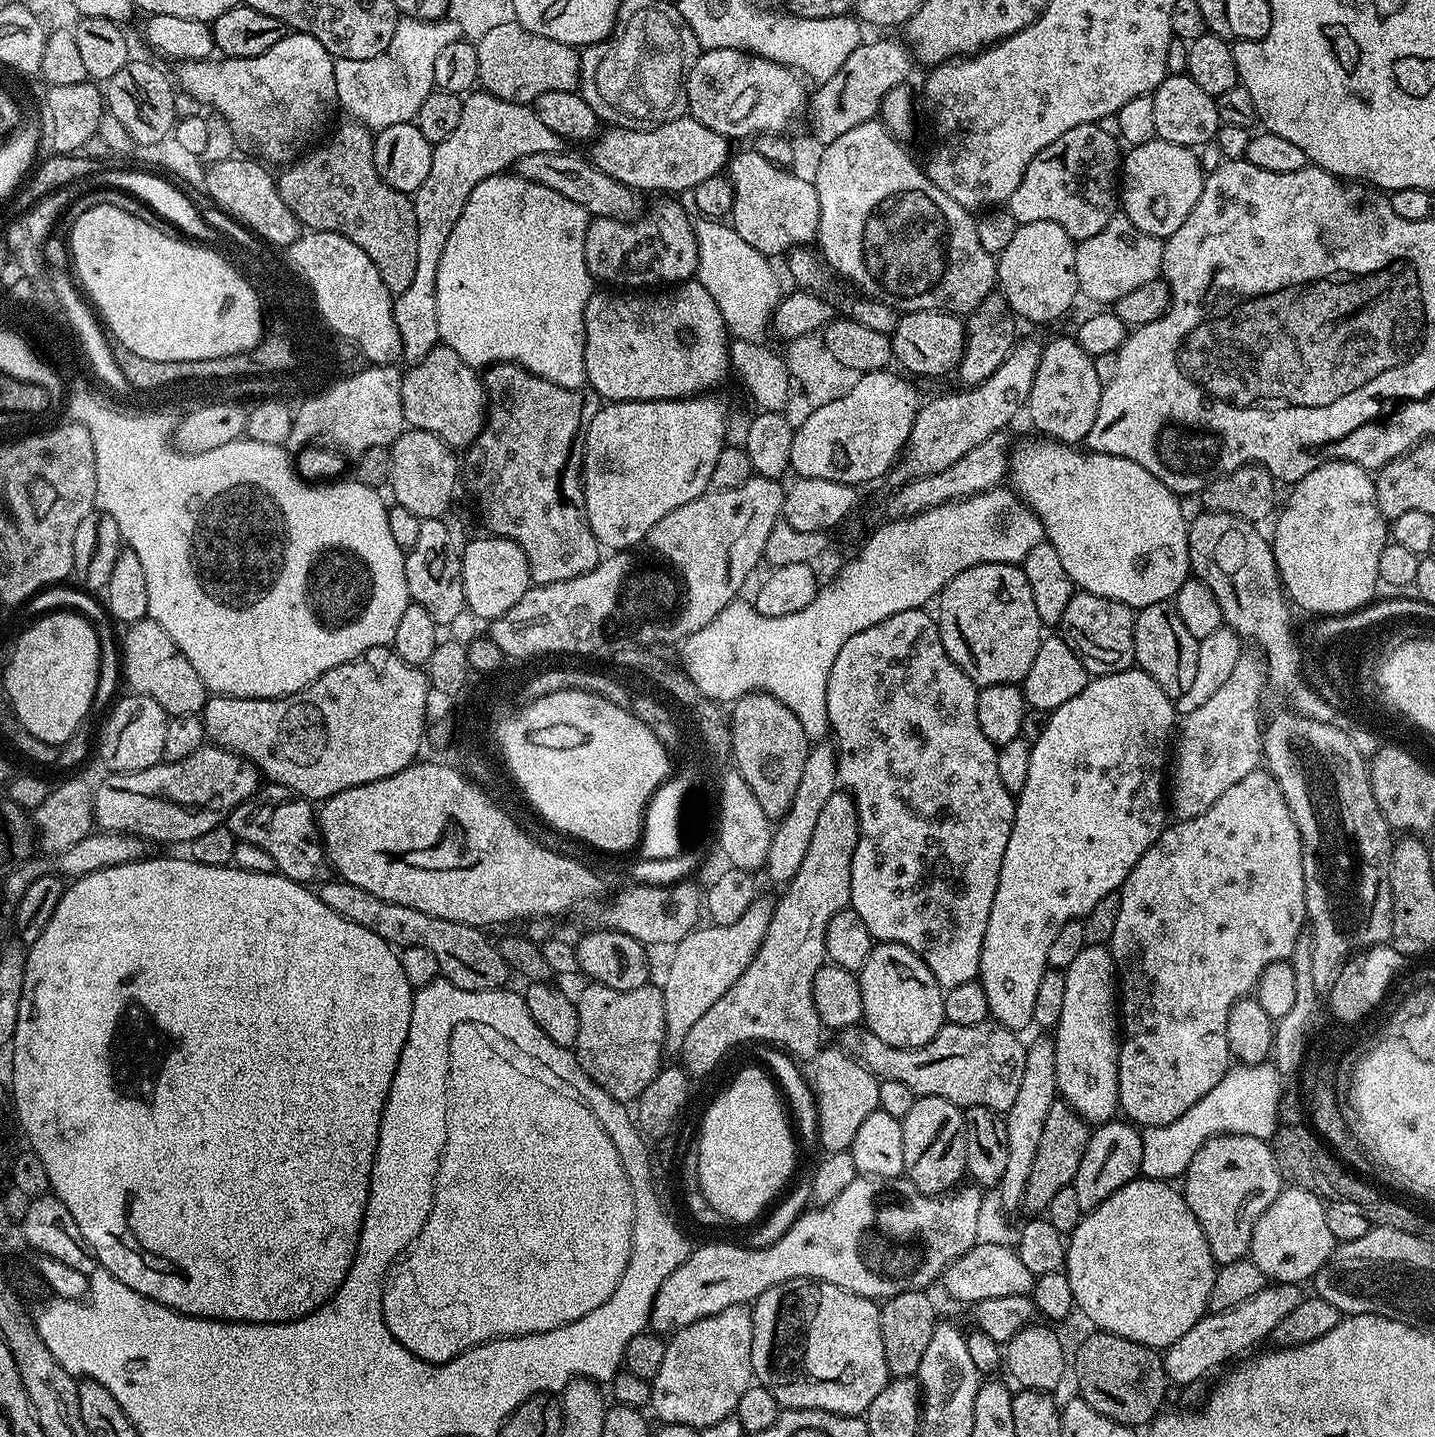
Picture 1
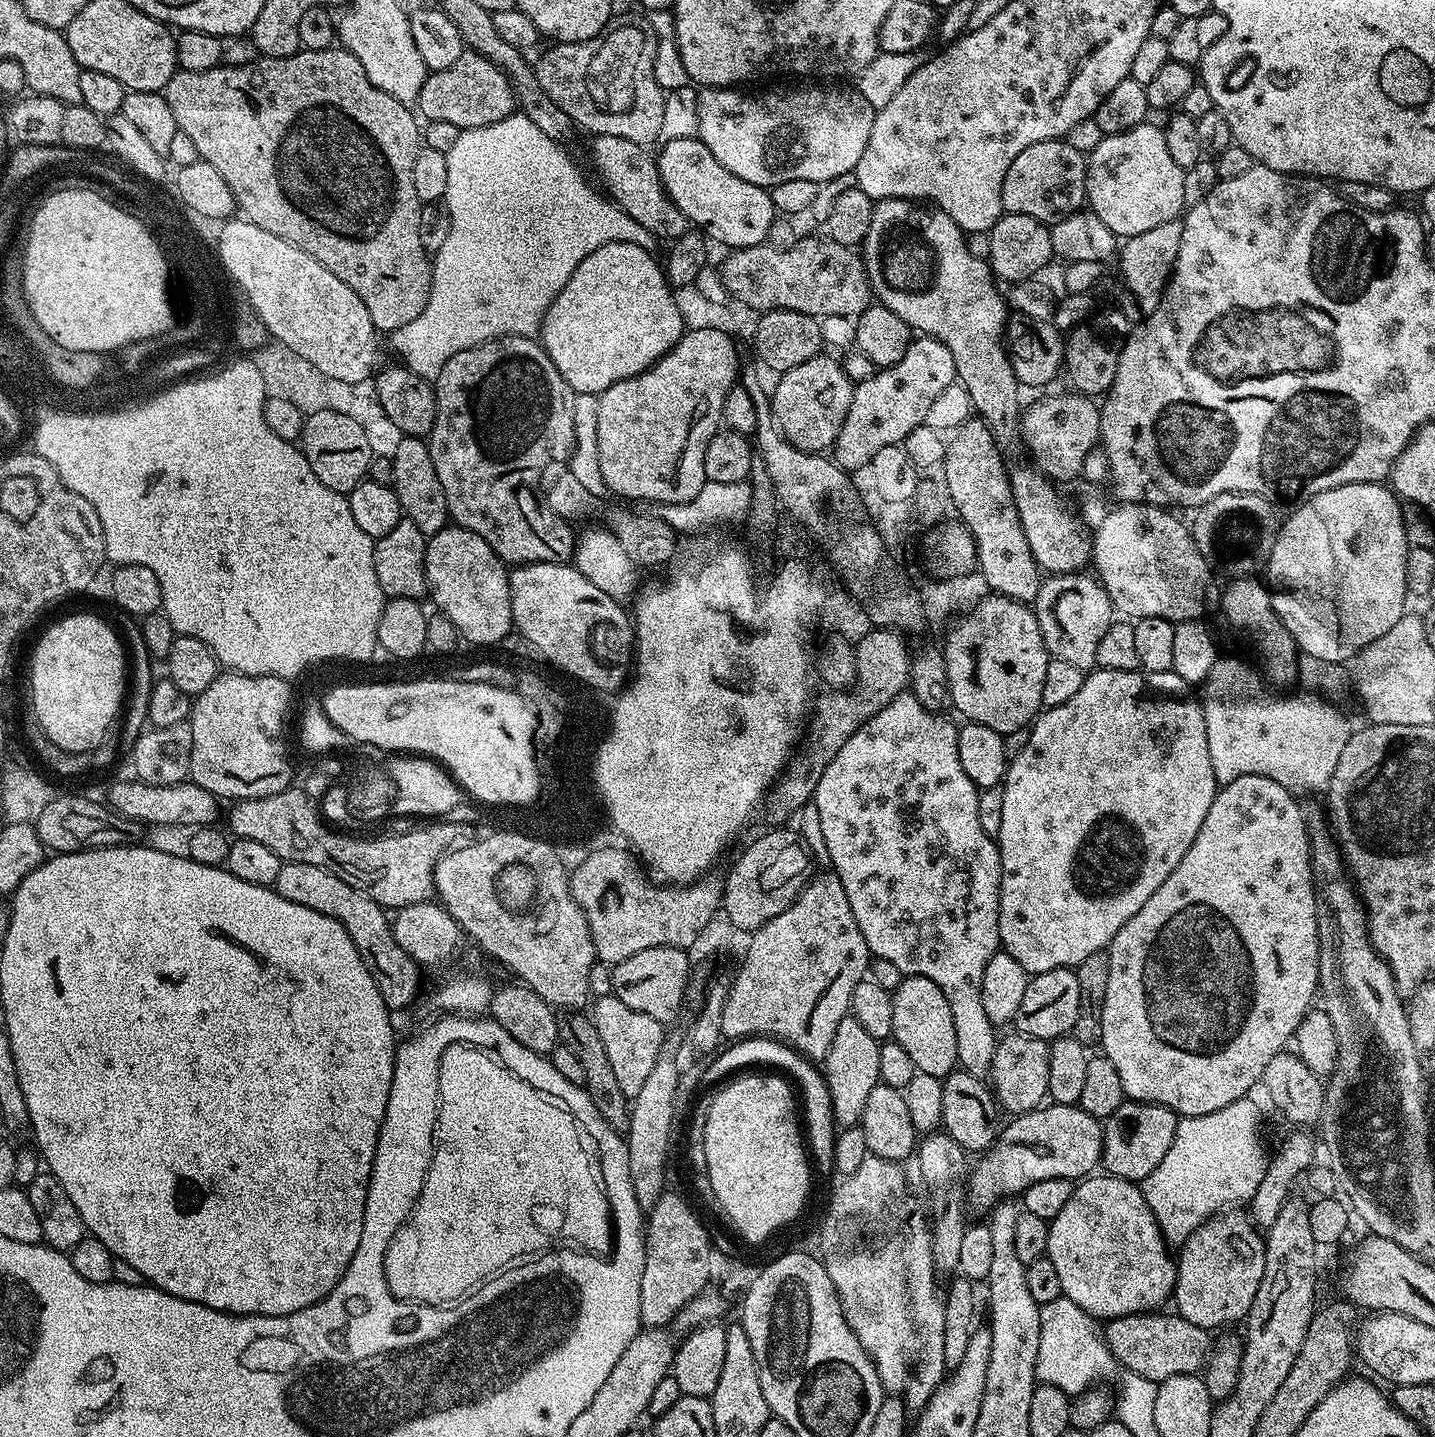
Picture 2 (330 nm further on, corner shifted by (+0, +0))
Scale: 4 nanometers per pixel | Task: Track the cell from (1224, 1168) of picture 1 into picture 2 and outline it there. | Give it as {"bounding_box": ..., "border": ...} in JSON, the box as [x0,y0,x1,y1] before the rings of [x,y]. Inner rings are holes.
{"bounding_box":[1174,1210,1266,1330],"border":[[[1225,1210],[1211,1216],[1205,1224],[1200,1224],[1190,1238],[1179,1249],[1176,1266],[1176,1286],[1174,1289],[1175,1311],[1186,1322],[1194,1322],[1194,1326],[1202,1326],[1209,1330],[1220,1328],[1223,1324],[1232,1324],[1235,1320],[1243,1321],[1254,1302],[1254,1294],[1258,1294],[1258,1286],[1266,1270],[1266,1243],[1261,1229],[1252,1222],[1252,1217],[1244,1210]]]}

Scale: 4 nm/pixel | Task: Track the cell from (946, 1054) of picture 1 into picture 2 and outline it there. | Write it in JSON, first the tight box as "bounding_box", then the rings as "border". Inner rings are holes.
{"bounding_box":[990,1034,1050,1114],"border":[[[1011,1034],[997,1043],[992,1059],[990,1084],[999,1107],[1008,1114],[1033,1112],[1045,1103],[1050,1086],[1049,1041],[1033,1036]]]}

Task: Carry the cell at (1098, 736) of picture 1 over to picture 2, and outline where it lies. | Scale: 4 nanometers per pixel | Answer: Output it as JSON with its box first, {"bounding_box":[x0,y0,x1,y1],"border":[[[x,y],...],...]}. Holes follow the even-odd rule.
{"bounding_box":[998,668,1218,974],"border":[[[1096,668],[1087,673],[1082,686],[1062,706],[1044,708],[1031,725],[1022,754],[1011,757],[1008,771],[1004,773],[1002,787],[1002,826],[998,843],[1002,862],[1000,883],[1000,943],[1003,951],[1018,962],[1029,974],[1054,970],[1075,969],[1090,954],[1102,952],[1111,944],[1118,930],[1142,910],[1146,898],[1170,878],[1170,870],[1182,862],[1182,854],[1190,850],[1198,830],[1206,819],[1206,810],[1214,802],[1218,785],[1214,766],[1210,762],[1210,746],[1206,738],[1206,718],[1201,697],[1194,693],[1193,685],[1183,681],[1174,671],[1146,672],[1137,670],[1106,670]]]}

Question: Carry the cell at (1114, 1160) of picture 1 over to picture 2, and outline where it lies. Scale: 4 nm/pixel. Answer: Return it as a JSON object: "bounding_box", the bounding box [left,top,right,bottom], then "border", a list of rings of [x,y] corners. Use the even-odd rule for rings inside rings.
{"bounding_box":[1102,1100,1177,1182],"border":[[[1128,1100],[1114,1110],[1114,1114],[1103,1121],[1104,1145],[1102,1146],[1102,1168],[1107,1175],[1117,1176],[1123,1180],[1143,1182],[1166,1158],[1166,1150],[1170,1150],[1170,1142],[1174,1142],[1177,1115],[1161,1104],[1143,1104],[1137,1100]]]}

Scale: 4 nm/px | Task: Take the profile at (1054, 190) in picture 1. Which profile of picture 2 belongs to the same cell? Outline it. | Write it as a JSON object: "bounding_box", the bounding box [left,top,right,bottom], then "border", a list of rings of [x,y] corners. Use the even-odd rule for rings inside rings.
{"bounding_box":[1002,139,1087,226],"border":[[[1067,139],[1034,142],[1034,146],[1026,146],[1026,150],[1010,162],[1010,170],[1006,170],[1006,182],[1002,182],[1004,211],[1008,214],[1026,214],[1049,226],[1057,224],[1062,218],[1085,207],[1087,173],[1085,153],[1068,144]]]}

